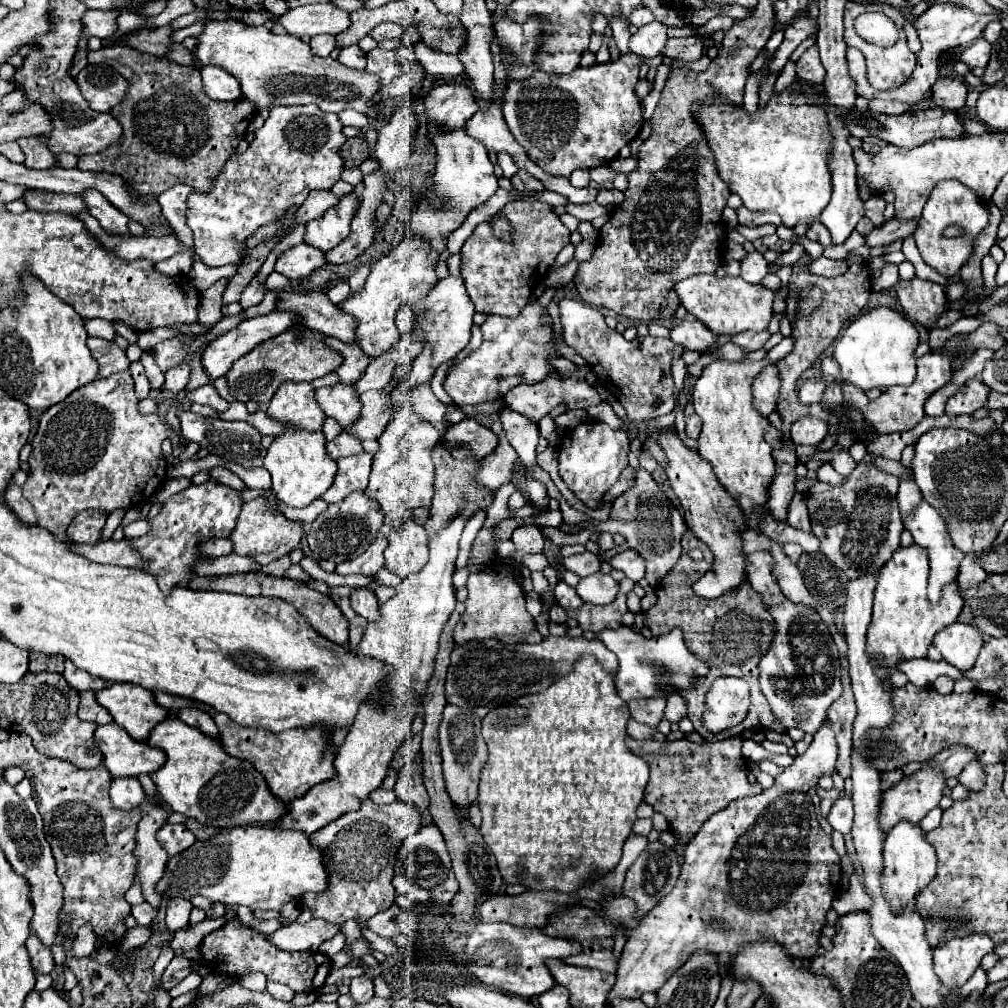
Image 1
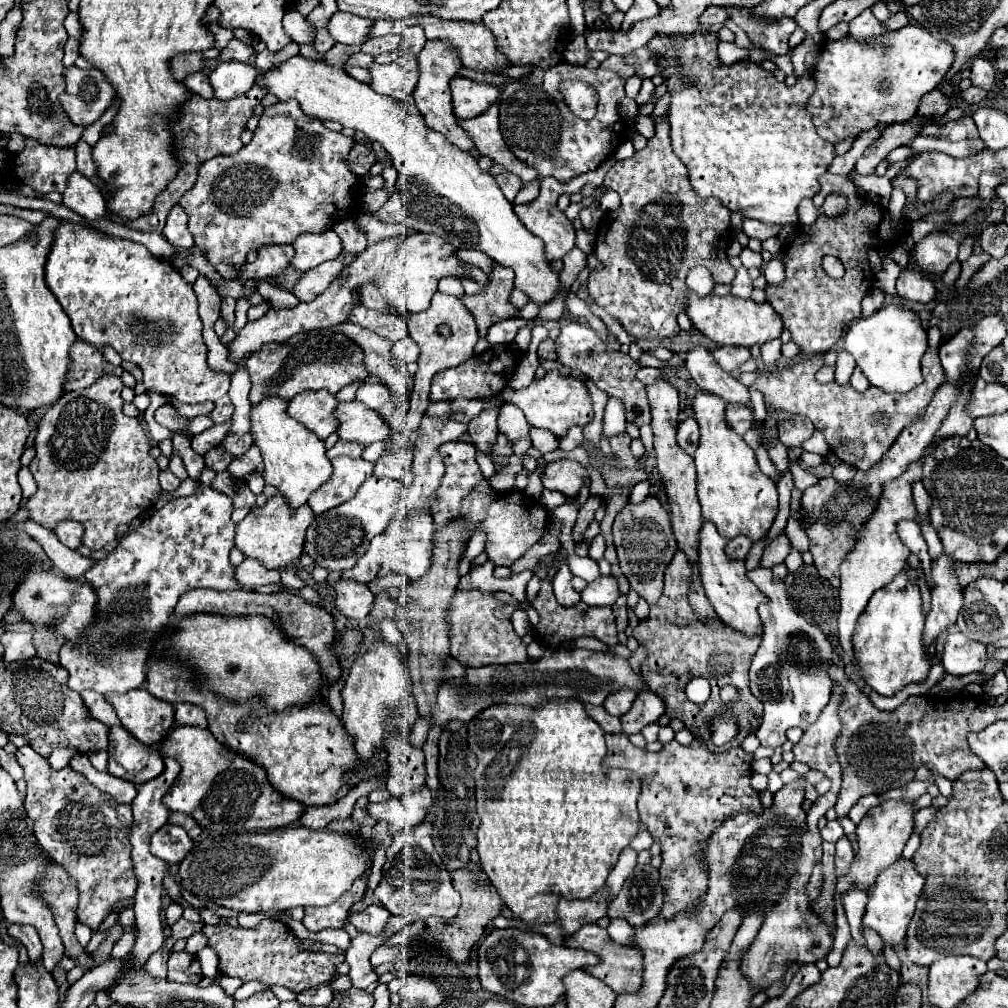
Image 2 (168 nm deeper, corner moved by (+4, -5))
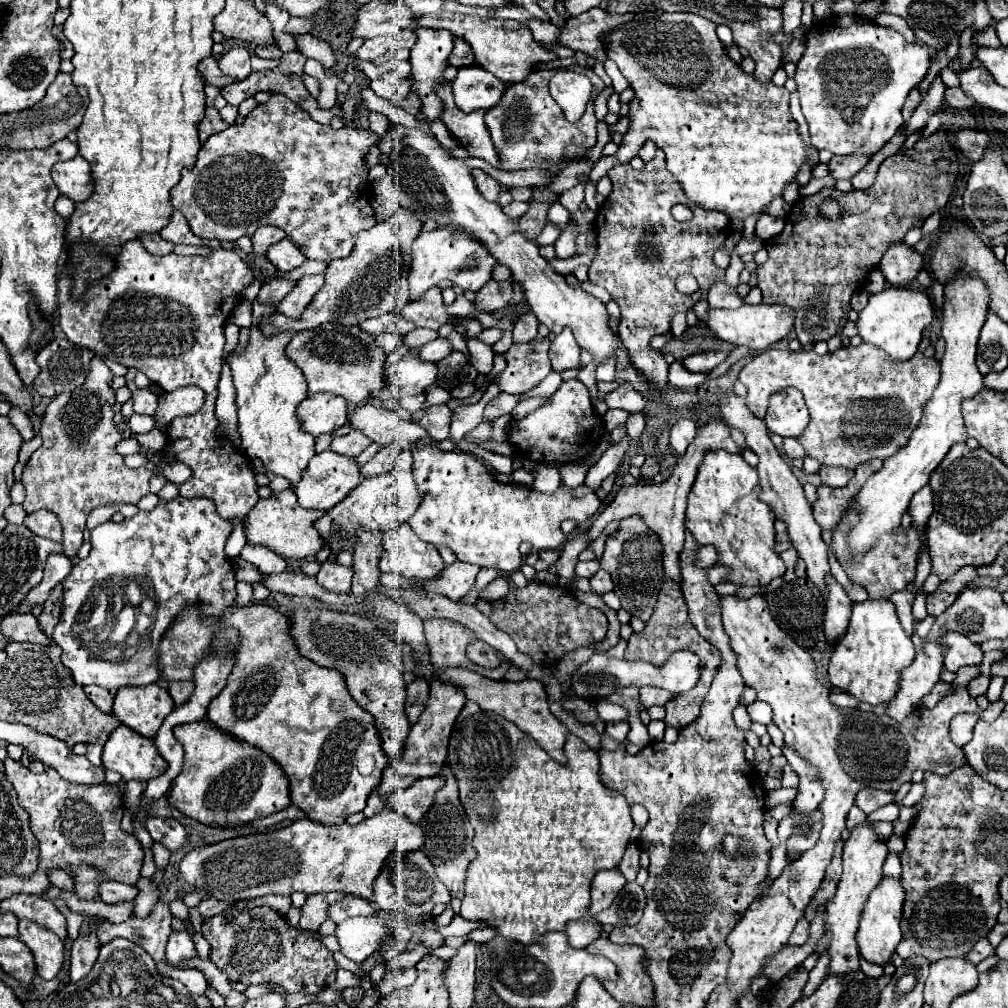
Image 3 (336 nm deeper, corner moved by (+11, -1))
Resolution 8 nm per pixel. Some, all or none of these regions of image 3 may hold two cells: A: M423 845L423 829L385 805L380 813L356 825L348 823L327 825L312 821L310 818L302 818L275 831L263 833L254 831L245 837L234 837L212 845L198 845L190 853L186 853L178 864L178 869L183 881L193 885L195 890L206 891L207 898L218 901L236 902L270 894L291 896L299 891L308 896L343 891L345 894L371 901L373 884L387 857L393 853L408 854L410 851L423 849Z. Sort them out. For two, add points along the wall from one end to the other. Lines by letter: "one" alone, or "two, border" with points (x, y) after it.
A: one

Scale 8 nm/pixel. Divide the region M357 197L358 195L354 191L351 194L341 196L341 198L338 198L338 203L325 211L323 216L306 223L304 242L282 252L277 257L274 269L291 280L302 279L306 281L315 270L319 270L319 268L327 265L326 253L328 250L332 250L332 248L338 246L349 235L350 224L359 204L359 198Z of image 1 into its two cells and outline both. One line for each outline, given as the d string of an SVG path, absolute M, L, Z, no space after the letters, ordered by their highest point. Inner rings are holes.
M355 192L338 198L338 203L324 212L323 216L306 223L304 241L323 252L332 250L347 238L359 198Z
M306 244L288 248L277 257L274 269L291 280L306 281L315 270L328 264L326 252Z

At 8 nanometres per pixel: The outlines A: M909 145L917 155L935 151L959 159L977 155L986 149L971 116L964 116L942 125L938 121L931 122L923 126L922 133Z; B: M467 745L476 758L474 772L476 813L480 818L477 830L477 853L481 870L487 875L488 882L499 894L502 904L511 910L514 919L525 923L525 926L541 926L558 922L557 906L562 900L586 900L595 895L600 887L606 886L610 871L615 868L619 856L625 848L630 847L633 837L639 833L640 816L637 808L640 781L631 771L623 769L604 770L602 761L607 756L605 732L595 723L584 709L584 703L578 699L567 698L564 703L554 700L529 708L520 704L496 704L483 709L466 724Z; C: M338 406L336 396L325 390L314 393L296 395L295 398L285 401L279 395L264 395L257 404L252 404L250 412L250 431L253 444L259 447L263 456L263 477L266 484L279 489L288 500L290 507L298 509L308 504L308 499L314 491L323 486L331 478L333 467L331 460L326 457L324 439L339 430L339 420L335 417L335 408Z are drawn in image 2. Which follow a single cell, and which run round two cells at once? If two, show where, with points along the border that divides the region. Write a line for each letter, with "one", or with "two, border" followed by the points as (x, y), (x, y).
A: one
B: one
C: two, border (288, 402), (286, 412), (323, 440)

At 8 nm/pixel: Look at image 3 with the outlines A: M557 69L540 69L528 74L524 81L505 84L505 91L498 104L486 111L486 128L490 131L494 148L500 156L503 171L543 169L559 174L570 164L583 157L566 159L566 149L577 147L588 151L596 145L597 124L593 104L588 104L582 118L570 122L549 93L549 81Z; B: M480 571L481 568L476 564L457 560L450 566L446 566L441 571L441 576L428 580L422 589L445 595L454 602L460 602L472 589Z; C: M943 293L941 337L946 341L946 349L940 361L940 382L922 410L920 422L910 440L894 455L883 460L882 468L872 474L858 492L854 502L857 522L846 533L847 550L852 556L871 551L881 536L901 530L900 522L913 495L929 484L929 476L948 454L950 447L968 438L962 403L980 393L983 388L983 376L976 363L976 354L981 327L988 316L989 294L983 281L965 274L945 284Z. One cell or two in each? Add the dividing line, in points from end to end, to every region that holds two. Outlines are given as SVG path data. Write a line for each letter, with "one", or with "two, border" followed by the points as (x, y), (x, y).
A: one
B: one
C: one

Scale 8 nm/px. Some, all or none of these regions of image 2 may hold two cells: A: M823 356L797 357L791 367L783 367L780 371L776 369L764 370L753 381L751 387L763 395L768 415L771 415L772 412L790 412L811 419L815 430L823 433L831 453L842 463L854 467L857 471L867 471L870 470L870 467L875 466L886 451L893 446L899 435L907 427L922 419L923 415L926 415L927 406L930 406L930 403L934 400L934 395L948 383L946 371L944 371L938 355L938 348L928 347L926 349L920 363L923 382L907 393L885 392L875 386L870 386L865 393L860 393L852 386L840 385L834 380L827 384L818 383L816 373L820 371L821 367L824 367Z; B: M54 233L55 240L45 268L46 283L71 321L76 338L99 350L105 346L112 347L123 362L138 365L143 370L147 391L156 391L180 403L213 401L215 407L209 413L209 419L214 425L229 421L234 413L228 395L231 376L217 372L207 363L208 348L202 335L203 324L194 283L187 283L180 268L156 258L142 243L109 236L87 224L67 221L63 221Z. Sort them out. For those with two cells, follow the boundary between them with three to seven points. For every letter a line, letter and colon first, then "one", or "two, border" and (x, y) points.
A: one
B: one

